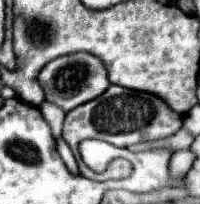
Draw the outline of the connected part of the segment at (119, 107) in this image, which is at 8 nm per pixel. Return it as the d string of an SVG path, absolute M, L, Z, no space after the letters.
M109 86L95 100L85 102L85 104L73 108L71 112L67 112L65 122L63 122L63 140L73 150L75 158L77 158L77 164L79 164L79 170L81 170L81 176L85 176L89 180L121 178L123 172L113 172L113 166L107 168L101 174L87 168L85 162L81 160L81 156L79 156L79 142L85 140L85 138L95 138L95 140L105 140L113 146L127 148L131 144L167 138L167 136L173 136L181 128L179 116L181 116L179 112L175 112L163 98L159 98L155 94L135 92L135 90L129 90L129 88L123 88L123 86Z

